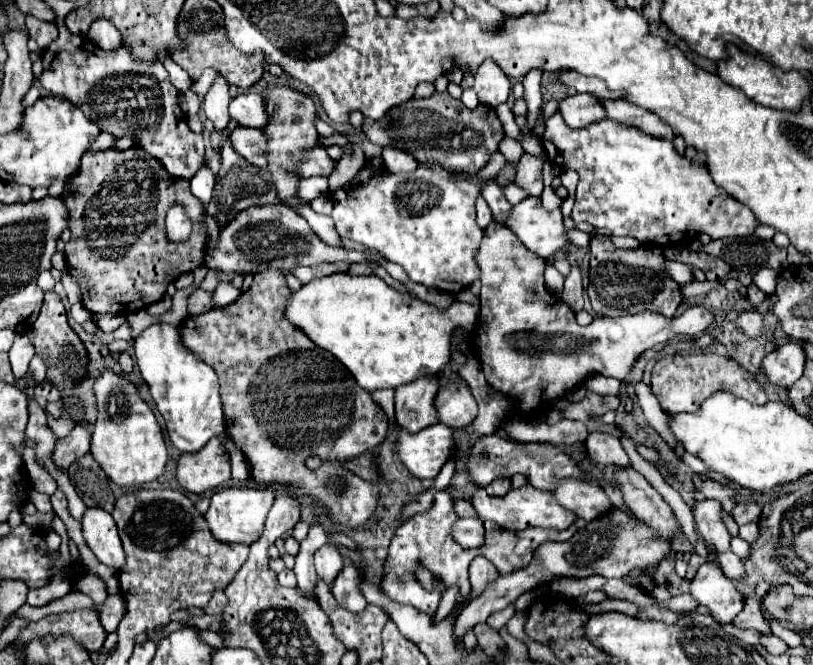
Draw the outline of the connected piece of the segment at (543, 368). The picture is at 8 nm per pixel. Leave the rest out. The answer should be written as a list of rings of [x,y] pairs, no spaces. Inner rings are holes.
[[[496,221],[484,231],[476,263],[482,269],[481,308],[479,326],[472,333],[472,349],[488,385],[514,399],[522,415],[550,409],[556,399],[566,397],[592,371],[628,381],[632,363],[642,351],[674,335],[698,335],[714,321],[708,309],[694,305],[676,319],[646,311],[616,319],[596,317],[590,325],[580,327],[574,311],[546,289],[546,261],[528,251],[512,231]]]

